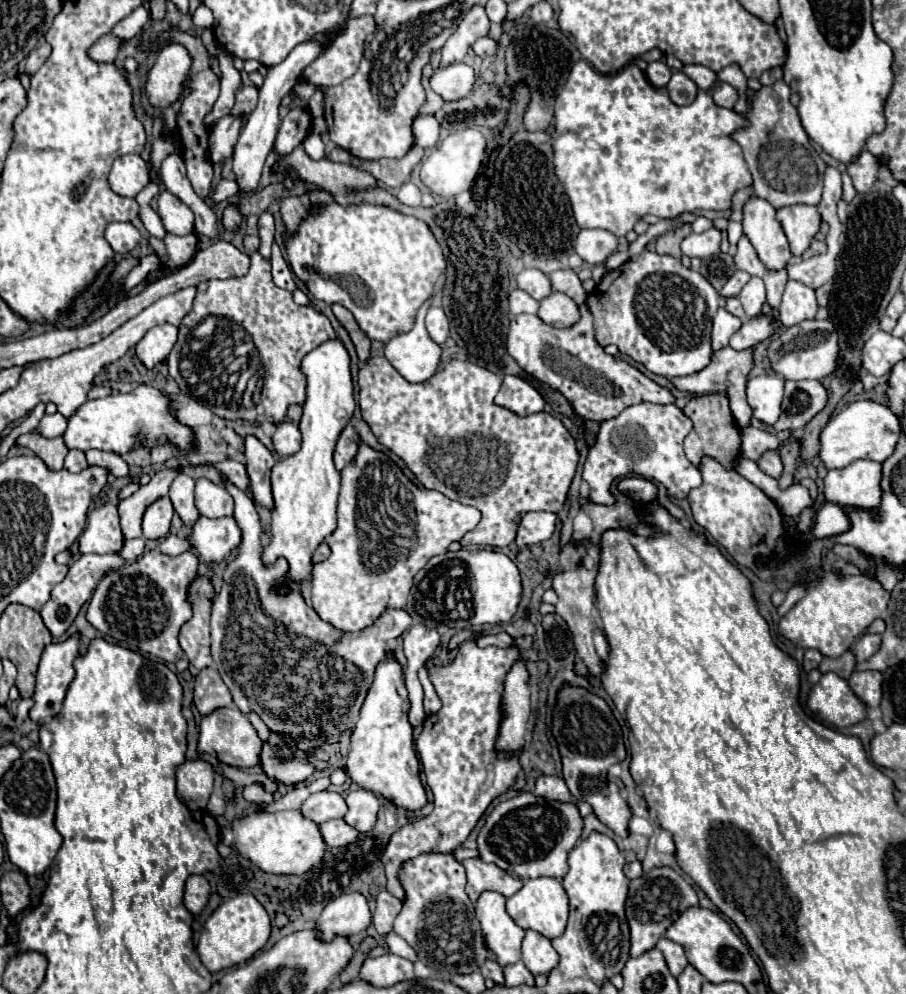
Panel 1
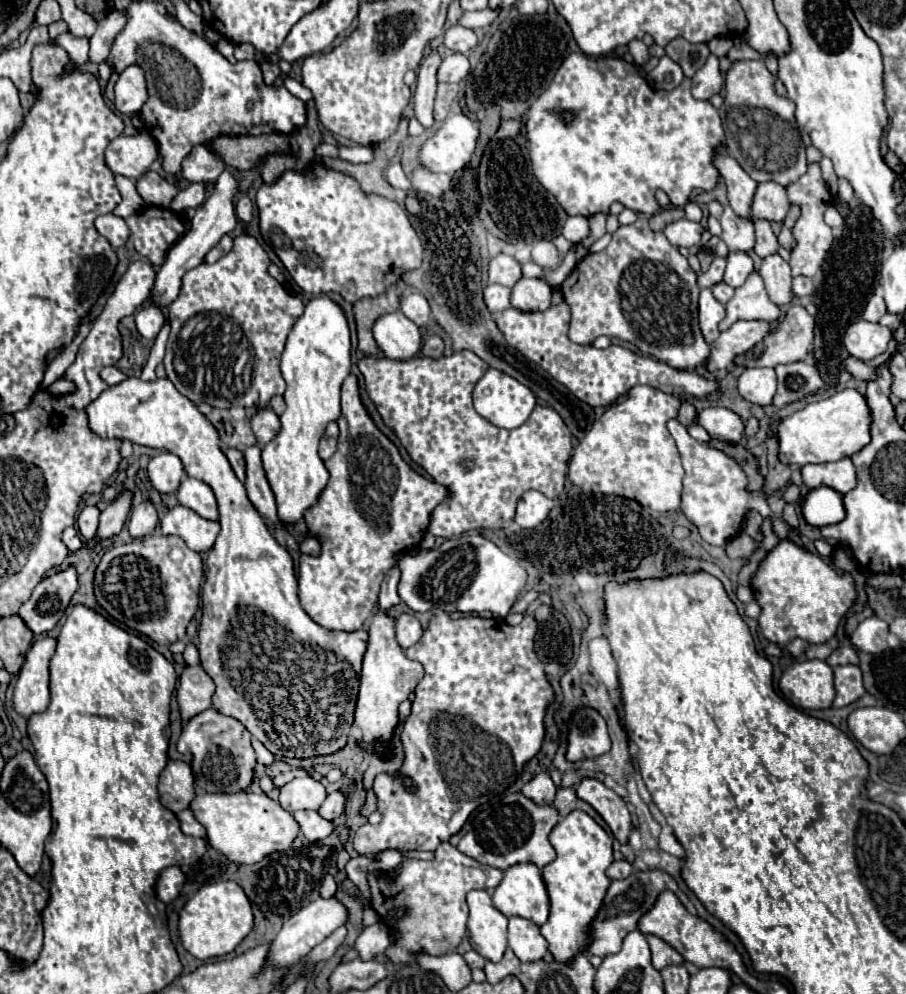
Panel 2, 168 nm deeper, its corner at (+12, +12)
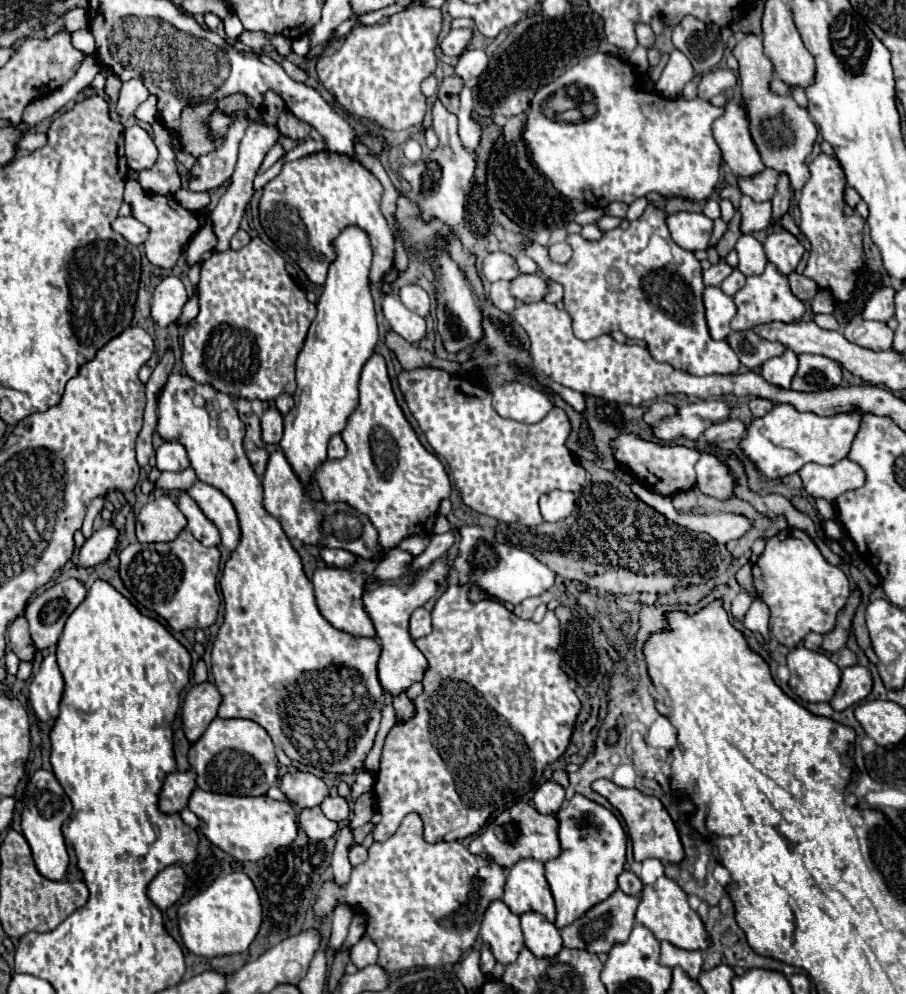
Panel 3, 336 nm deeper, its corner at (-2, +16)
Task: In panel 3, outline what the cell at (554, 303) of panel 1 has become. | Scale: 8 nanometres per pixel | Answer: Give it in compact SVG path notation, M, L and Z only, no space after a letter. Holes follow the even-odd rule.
M519 274L511 280L509 292L519 302L539 302L547 294L547 282L537 274Z

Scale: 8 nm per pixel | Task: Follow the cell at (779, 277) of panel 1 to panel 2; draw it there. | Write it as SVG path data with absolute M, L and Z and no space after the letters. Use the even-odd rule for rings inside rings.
M755 220L755 254L759 258L767 258L771 254L777 252L779 242L775 238L775 234L771 232L771 224L767 220Z

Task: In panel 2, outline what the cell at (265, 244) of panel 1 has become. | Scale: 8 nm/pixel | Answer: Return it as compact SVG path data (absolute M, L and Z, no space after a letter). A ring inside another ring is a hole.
M241 197L237 202L237 206L235 206L235 210L237 210L237 216L245 224L249 224L253 220L254 204L249 197Z

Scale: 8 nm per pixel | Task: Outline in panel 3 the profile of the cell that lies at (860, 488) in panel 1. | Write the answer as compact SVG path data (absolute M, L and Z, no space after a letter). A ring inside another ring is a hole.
M843 458L837 464L831 466L821 466L821 464L805 464L799 470L799 476L803 480L805 492L819 500L829 500L833 502L837 496L841 496L847 490L855 490L863 486L863 470L859 464Z

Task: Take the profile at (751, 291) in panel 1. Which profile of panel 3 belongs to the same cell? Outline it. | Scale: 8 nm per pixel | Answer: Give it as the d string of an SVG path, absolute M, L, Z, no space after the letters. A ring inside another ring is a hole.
M743 234L737 244L735 244L735 250L737 250L737 256L739 256L739 270L745 274L745 276L751 276L751 274L759 274L763 272L765 264L767 264L767 256L763 252L763 246L759 240L755 240L751 234Z

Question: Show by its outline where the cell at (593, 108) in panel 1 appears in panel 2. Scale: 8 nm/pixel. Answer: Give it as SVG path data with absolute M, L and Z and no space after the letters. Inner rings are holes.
M581 52L569 54L551 86L531 104L525 128L535 178L557 198L569 216L591 218L595 214L609 214L613 202L653 216L661 210L655 200L657 190L663 190L673 206L683 208L695 188L713 190L719 180L713 156L725 144L725 134L713 104L691 96L689 78L683 78L671 92L651 88L639 68L623 58L589 58Z

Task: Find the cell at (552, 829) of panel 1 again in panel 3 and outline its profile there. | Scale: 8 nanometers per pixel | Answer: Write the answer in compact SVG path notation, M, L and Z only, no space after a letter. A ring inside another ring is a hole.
M519 802L513 808L505 810L501 816L497 816L491 824L487 824L485 832L475 836L475 840L469 844L469 850L477 856L489 858L497 862L503 868L511 868L515 862L523 858L535 858L539 862L547 862L555 856L559 856L559 838L557 838L557 820L555 816L543 816L531 808L527 802Z

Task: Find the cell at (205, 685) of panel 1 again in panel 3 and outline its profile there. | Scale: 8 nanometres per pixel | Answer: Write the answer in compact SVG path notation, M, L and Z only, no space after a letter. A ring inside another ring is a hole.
M203 682L189 690L181 708L181 726L191 744L201 738L211 720L217 716L219 704L219 692L211 682Z

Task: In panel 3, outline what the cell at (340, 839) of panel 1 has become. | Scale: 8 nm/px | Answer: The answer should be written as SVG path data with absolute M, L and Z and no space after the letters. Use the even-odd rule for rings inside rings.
M319 806L315 808L305 808L301 810L301 828L305 830L305 834L311 838L311 840L325 840L325 838L331 838L339 826L337 822L331 822L323 816L323 812L319 810Z

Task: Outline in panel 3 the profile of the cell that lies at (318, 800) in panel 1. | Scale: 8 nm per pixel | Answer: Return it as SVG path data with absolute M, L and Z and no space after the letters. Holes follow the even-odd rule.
M289 768L289 772L279 782L279 788L287 800L299 808L319 806L329 796L329 788L321 778L309 772L299 772L297 768Z

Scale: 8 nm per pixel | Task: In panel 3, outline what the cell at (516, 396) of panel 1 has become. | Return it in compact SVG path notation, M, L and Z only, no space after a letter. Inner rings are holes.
M507 382L493 390L493 408L499 416L523 424L535 424L553 408L551 398L527 384Z

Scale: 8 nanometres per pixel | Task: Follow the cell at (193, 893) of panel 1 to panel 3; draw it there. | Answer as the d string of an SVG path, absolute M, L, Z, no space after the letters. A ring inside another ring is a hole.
M167 866L151 880L147 888L147 896L157 908L167 910L183 896L183 890L185 890L183 870L179 866Z

